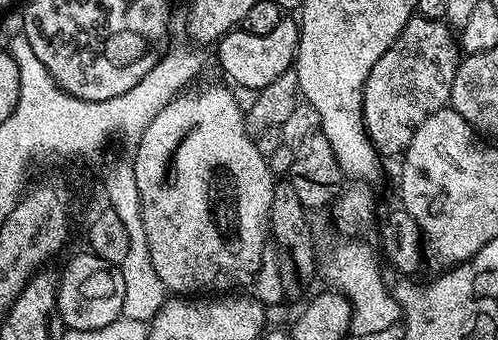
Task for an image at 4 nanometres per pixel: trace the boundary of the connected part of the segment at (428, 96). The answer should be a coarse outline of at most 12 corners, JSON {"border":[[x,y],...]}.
{"border":[[415,16],[372,64],[364,128],[405,154],[450,101],[460,42]]}

